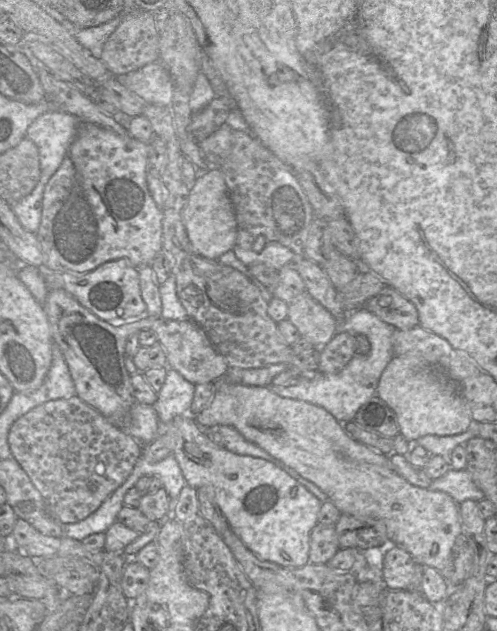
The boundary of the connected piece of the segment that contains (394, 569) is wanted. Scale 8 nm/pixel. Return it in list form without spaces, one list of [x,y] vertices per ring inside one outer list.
[[[392,546],[383,562],[383,582],[389,590],[407,590],[411,588],[415,575],[416,562],[404,548]]]

